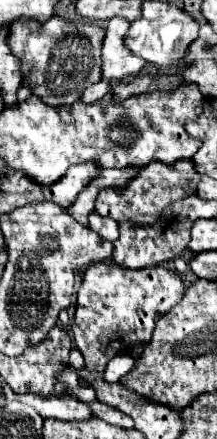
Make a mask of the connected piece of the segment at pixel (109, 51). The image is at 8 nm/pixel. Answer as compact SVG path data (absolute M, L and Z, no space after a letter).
M114 17L108 21L102 45L102 79L106 81L122 81L138 73L138 69L142 69L144 65L140 57L126 53L122 45L122 37L126 35L128 25L130 23L126 23L122 17Z

